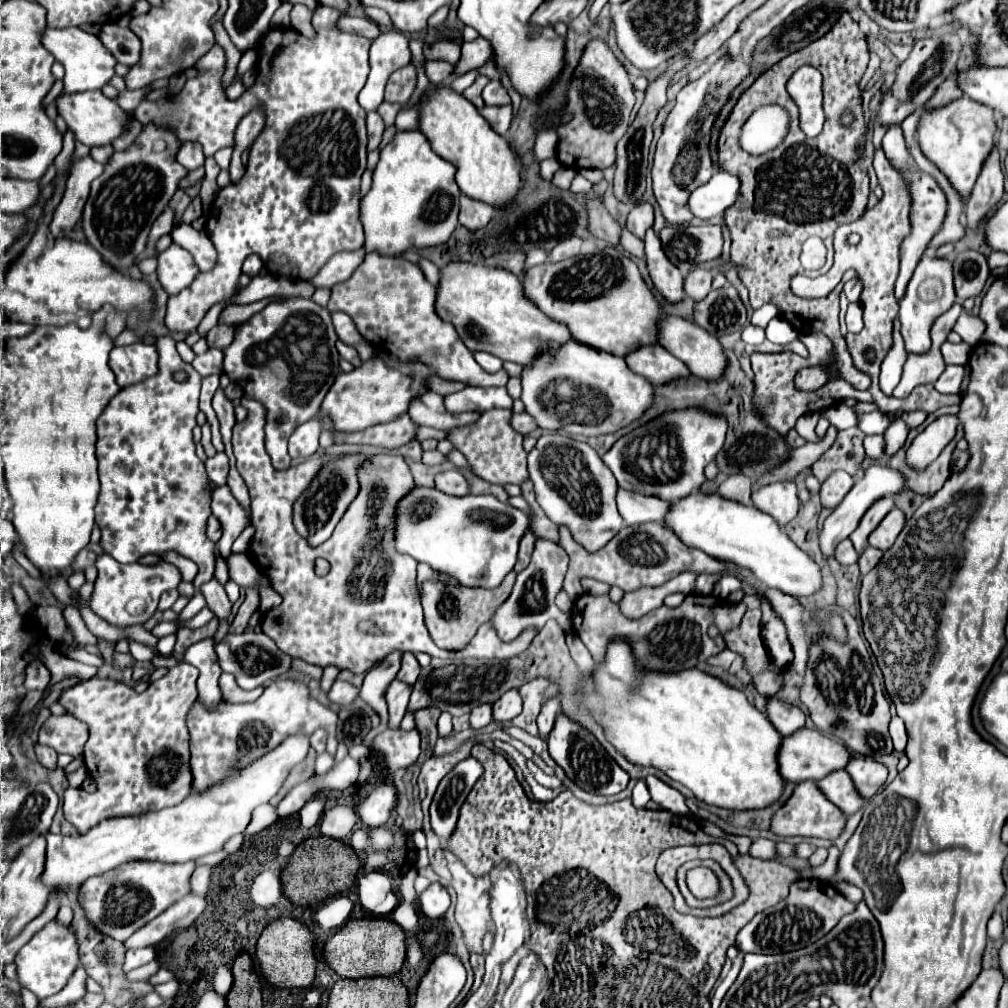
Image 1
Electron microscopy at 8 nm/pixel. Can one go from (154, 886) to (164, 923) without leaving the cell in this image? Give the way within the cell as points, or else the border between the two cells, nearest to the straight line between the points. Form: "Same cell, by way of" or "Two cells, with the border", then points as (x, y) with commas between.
Two cells, with the border (122, 941), (125, 941), (139, 928), (146, 926), (159, 914), (168, 910), (169, 906), (172, 906), (190, 893)

